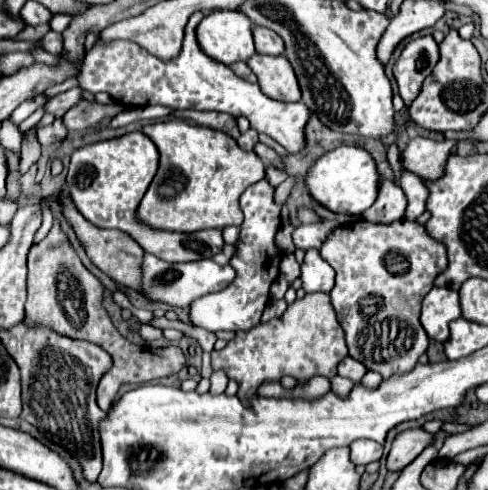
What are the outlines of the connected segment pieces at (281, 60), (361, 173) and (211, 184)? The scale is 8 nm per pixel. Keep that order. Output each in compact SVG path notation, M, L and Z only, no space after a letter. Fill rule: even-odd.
M252 55L246 65L256 73L258 85L264 95L276 101L294 103L300 101L300 87L292 65L286 61L284 55Z
M342 145L338 149L324 153L312 163L312 167L304 175L304 185L308 189L310 199L320 203L328 211L360 215L374 203L374 197L378 193L378 179L380 175L370 153L366 153L360 147Z
M172 119L172 121L160 121L154 125L142 127L142 133L152 139L160 153L158 171L138 207L138 219L154 229L168 229L168 231L180 231L180 233L192 233L200 229L224 229L228 225L240 225L242 223L242 211L238 207L240 195L246 191L246 187L258 183L266 177L264 161L254 151L244 151L238 147L238 143L220 131L214 131L210 127L200 127L194 123L188 123L184 119Z

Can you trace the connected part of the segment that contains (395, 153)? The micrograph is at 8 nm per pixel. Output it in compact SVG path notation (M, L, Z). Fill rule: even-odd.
M397 145L388 147L388 163L390 163L390 167L392 167L394 175L396 175L396 181L398 181L402 171L400 171L400 151L398 151Z

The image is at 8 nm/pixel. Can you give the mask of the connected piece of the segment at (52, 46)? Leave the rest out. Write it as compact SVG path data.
M48 31L46 37L40 41L40 45L42 45L48 53L52 53L52 55L60 55L60 53L62 53L64 39L62 39L62 35L58 35L58 33L54 33L54 31Z

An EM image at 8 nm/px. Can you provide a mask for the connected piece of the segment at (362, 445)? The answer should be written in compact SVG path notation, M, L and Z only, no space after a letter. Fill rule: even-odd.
M354 441L350 443L350 459L356 465L368 465L370 461L378 461L382 457L382 445L376 441Z

